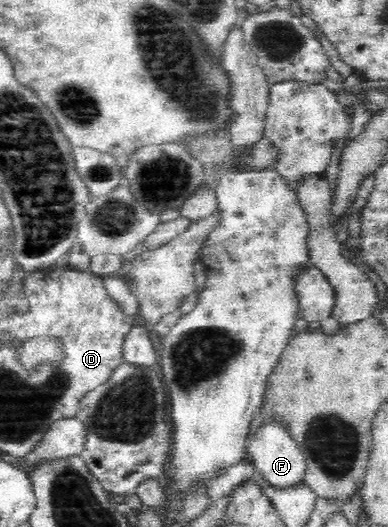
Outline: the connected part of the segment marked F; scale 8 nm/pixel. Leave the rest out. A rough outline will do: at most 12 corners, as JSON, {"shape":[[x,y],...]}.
{"shape":[[282,425],[247,443],[257,475],[275,489],[304,483],[306,457]]}

